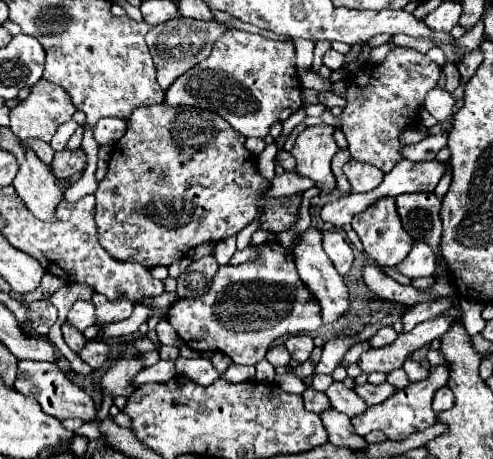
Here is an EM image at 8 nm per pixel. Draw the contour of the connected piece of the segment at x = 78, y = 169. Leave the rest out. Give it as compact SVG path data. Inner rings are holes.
M61 150L53 156L51 172L57 178L71 178L73 174L81 174L85 170L85 154L83 150Z

